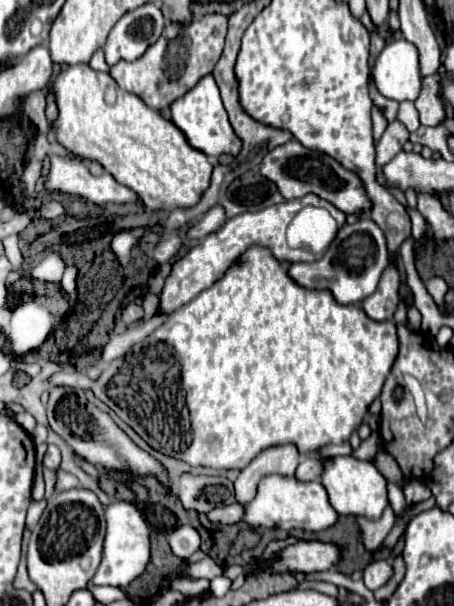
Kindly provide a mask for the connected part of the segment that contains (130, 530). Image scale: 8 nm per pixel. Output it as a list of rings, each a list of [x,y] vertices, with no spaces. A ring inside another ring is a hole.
[[[113,502],[105,510],[105,518],[107,518],[107,534],[105,534],[103,560],[91,582],[127,588],[139,574],[143,574],[149,562],[149,528],[141,512],[131,502]]]

